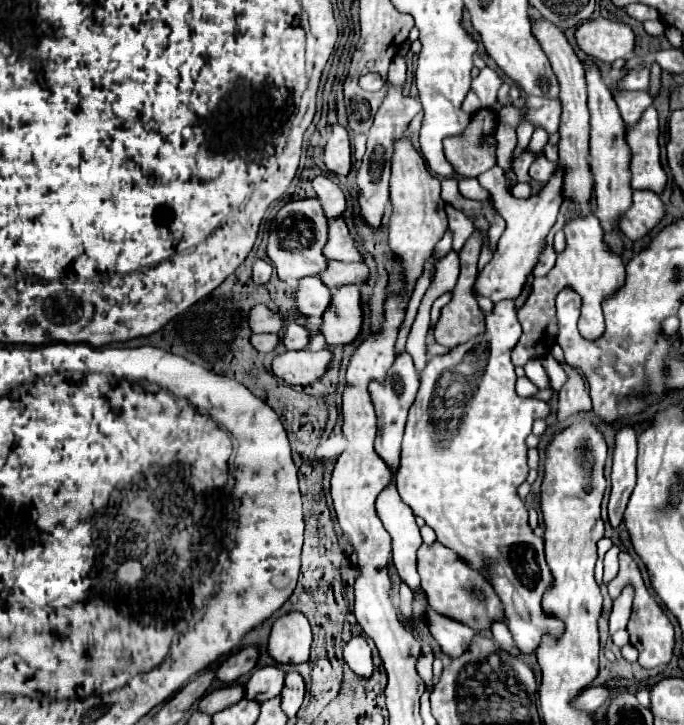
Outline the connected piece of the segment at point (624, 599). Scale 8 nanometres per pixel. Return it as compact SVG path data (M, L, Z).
M625 588L621 592L621 596L613 602L613 610L611 610L611 618L609 618L609 632L611 634L617 630L623 630L627 626L631 598L633 598L633 588Z

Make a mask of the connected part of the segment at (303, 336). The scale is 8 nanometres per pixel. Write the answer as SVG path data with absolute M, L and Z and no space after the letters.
M289 324L283 334L283 346L287 350L303 350L309 344L309 332L299 324Z

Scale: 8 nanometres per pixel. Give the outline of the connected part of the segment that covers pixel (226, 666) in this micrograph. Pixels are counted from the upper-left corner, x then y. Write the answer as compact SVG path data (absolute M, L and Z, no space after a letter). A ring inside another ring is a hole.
M249 646L249 648L243 648L239 650L237 654L229 654L215 670L215 680L219 682L225 682L225 684L233 684L237 682L239 678L247 676L253 666L257 662L257 648L255 646Z

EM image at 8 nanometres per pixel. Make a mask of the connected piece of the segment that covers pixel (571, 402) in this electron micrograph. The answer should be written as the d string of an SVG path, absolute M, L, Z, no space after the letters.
M561 364L561 368L567 374L567 382L557 392L557 400L559 400L557 416L559 416L559 420L565 420L571 414L589 410L591 400L589 400L589 390L587 390L587 386L583 382L583 376L577 372L577 368L567 366L567 364Z

